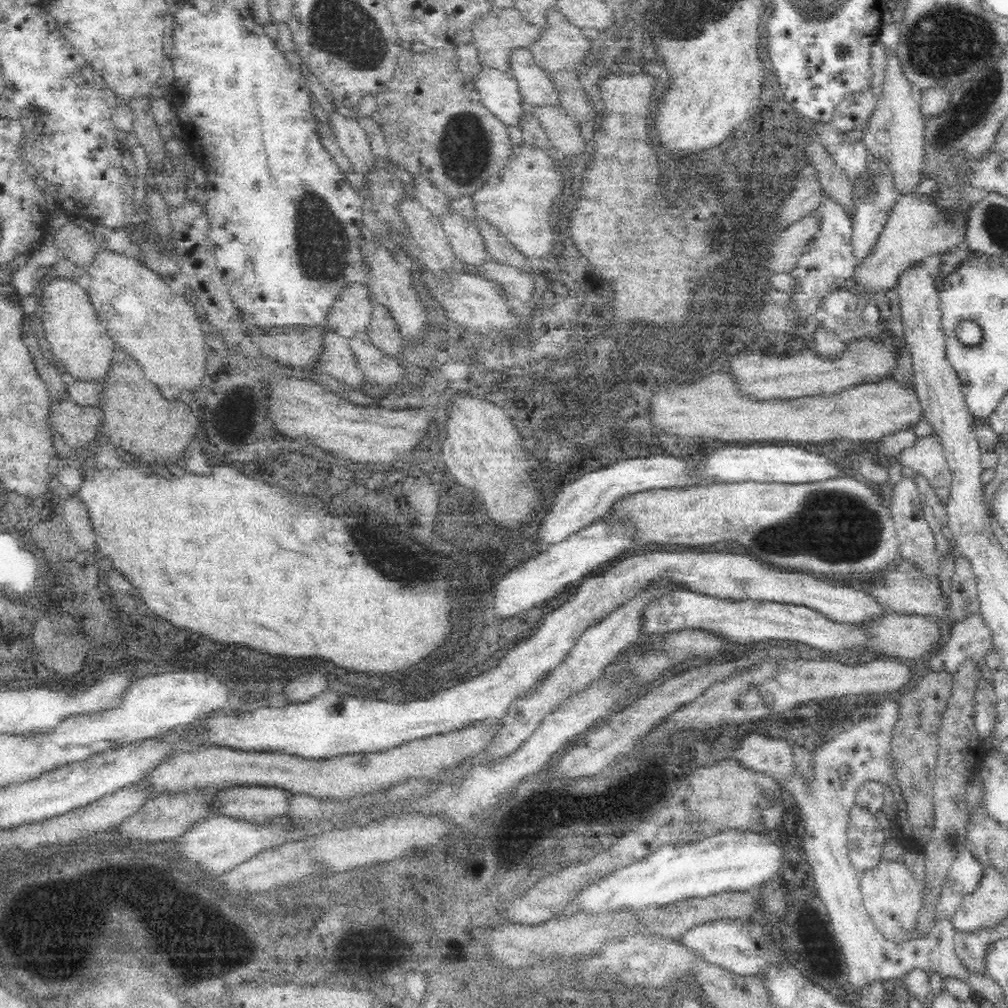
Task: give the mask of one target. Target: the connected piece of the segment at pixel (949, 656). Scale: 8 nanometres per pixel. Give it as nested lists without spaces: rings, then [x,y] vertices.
[[[980,608],[958,619],[949,641],[925,663],[931,670],[953,673],[964,661],[985,659],[995,648],[994,629]]]

